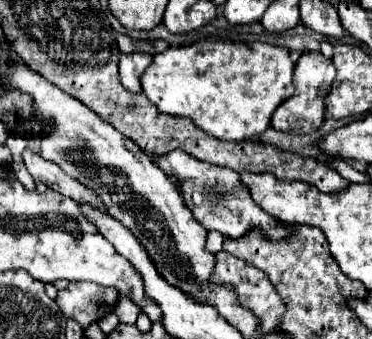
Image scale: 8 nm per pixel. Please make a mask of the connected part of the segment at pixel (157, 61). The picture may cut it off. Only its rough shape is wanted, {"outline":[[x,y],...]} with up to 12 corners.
{"outline":[[205,39],[153,55],[147,99],[223,141],[293,95],[289,49]]}

